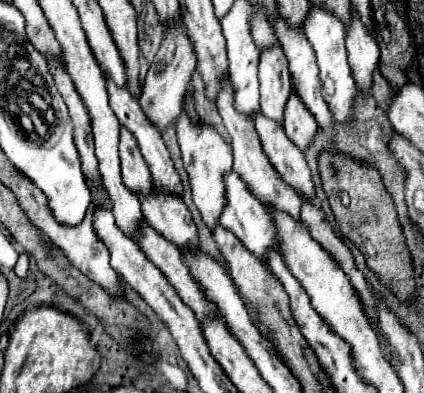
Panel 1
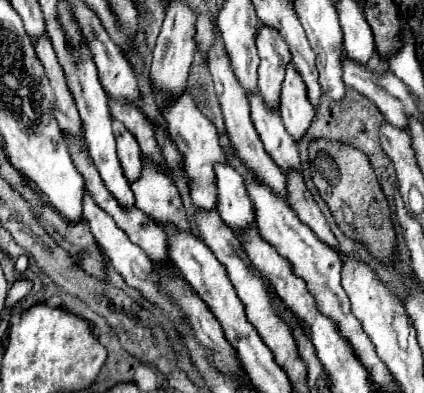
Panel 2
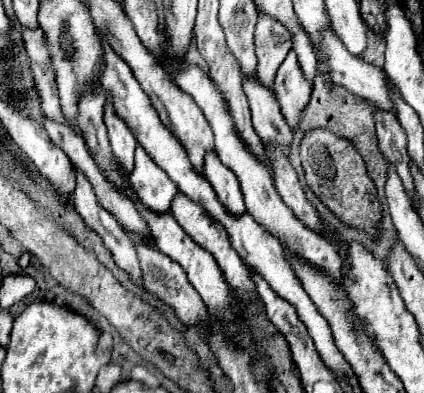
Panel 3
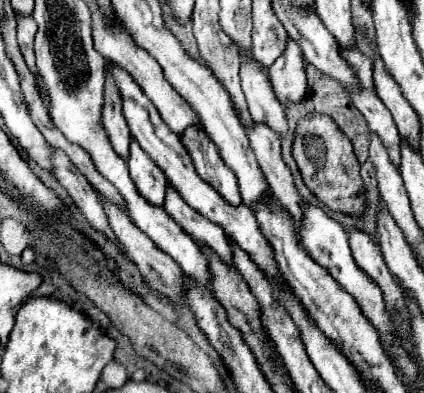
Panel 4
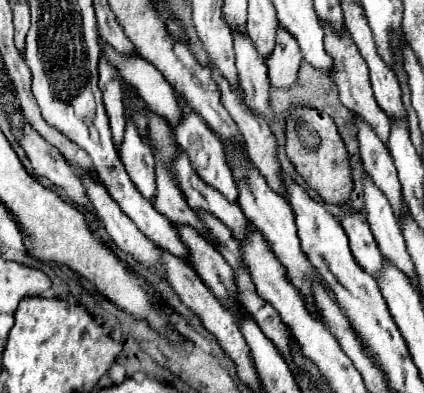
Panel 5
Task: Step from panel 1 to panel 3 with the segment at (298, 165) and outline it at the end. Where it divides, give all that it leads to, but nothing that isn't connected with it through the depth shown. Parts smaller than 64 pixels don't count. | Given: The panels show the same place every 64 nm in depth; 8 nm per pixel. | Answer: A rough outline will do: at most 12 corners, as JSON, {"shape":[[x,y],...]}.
{"shape":[[244,76],[254,130],[288,146],[292,130],[280,104],[256,76]]}

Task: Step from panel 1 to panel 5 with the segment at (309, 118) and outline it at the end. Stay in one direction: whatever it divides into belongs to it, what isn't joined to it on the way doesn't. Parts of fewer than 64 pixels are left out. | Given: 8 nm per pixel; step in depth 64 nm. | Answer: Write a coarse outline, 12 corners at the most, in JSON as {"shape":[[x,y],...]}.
{"shape":[[278,26],[274,50],[266,60],[270,84],[296,82],[300,48]]}

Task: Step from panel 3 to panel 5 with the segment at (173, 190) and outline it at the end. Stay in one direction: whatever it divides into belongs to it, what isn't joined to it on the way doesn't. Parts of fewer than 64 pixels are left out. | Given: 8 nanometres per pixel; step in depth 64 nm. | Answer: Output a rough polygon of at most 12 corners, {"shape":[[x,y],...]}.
{"shape":[[126,112],[124,138],[116,144],[130,180],[152,198],[152,148]]}

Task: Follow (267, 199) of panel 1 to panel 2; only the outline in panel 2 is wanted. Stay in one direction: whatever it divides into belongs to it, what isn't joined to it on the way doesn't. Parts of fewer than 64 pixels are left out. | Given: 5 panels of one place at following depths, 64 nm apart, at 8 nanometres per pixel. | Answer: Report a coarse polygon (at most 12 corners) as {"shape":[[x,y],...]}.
{"shape":[[222,34],[206,58],[226,132],[258,180],[286,196],[284,174],[264,152]]}

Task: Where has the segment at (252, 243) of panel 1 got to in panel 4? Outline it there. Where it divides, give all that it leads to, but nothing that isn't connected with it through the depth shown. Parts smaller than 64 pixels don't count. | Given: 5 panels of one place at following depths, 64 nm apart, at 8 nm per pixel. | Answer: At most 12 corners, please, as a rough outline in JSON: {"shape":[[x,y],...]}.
{"shape":[[200,126],[180,140],[198,176],[228,204],[242,204],[236,176]]}

